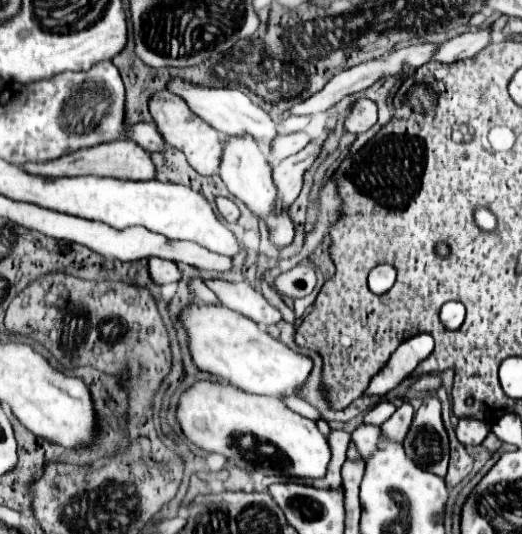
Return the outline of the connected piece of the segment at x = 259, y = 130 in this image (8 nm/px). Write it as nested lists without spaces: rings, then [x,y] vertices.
[[[174,79],[168,83],[168,91],[182,97],[190,105],[190,109],[194,109],[194,113],[198,113],[206,123],[210,123],[220,133],[234,135],[234,137],[240,137],[240,133],[248,133],[260,145],[270,145],[276,137],[274,123],[258,121],[258,119],[272,119],[272,117],[238,89],[208,89],[208,87],[188,85],[188,83],[182,83],[180,79]]]

